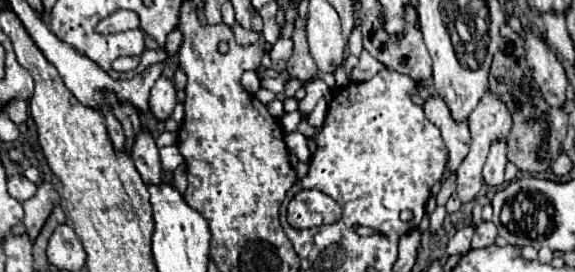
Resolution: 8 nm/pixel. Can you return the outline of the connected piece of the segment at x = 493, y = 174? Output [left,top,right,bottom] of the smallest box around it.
[483,143,507,187]

